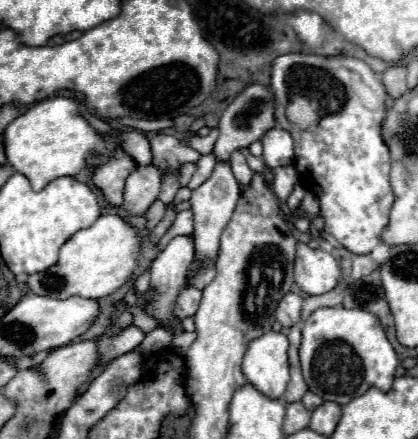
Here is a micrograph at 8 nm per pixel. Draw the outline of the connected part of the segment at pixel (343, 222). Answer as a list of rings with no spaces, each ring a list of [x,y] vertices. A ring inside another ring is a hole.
[[[284,54],[284,56],[278,56],[274,60],[274,64],[272,64],[272,82],[270,82],[270,88],[272,88],[274,100],[276,100],[276,112],[274,112],[276,124],[280,128],[288,130],[292,134],[294,142],[296,142],[296,170],[300,172],[302,186],[320,200],[320,208],[322,208],[320,214],[326,220],[324,230],[328,234],[332,234],[352,254],[368,254],[368,252],[372,252],[380,244],[380,234],[382,234],[382,230],[388,224],[388,214],[390,214],[390,208],[392,208],[392,202],[394,202],[394,194],[392,194],[392,186],[390,186],[390,150],[388,150],[388,146],[384,144],[384,138],[382,138],[382,122],[384,122],[384,116],[386,116],[386,88],[384,88],[384,84],[366,66],[366,62],[362,62],[358,58],[348,58],[348,56],[326,58],[326,56],[316,56],[316,54]],[[294,94],[308,94],[310,98],[318,98],[320,102],[324,102],[324,106],[322,106],[322,118],[320,118],[320,122],[312,130],[298,130],[298,126],[292,124],[292,122],[288,122],[288,118],[284,116],[286,104],[288,104],[290,96],[294,96]]]

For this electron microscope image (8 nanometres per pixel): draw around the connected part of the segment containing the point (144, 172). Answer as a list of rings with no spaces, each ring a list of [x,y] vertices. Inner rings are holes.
[[[136,166],[124,184],[124,208],[132,216],[140,216],[156,200],[160,190],[160,172],[148,166]]]

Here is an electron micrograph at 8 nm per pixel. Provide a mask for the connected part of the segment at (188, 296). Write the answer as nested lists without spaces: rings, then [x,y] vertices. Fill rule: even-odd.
[[[188,286],[176,300],[176,306],[174,306],[174,314],[182,320],[186,316],[194,316],[198,306],[200,306],[200,298],[202,298],[202,292],[198,288],[192,288]]]

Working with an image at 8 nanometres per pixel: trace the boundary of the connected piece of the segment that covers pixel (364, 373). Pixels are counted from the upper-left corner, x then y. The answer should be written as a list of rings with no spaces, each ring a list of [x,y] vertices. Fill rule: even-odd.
[[[332,306],[314,310],[304,322],[298,354],[308,388],[322,400],[338,404],[350,402],[352,396],[366,392],[370,386],[388,390],[398,366],[398,356],[388,342],[380,320],[362,308]]]

